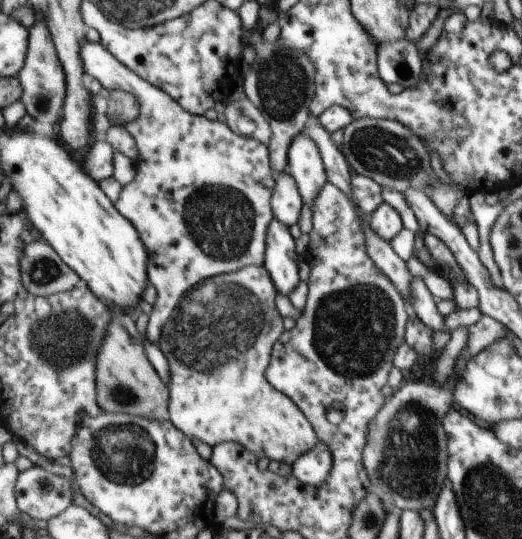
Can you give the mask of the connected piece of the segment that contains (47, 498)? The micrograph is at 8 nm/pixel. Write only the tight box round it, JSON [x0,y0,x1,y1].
[17,466,72,521]

